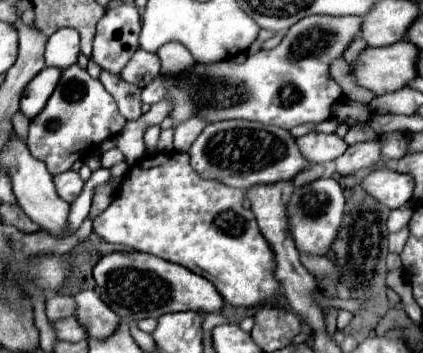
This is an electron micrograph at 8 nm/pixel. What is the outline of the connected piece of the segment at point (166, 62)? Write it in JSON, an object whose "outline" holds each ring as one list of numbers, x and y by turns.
{"outline":[[180,42,164,44,156,54,162,62,162,72,166,72,170,76,174,76,178,72,184,72,186,68,190,68,190,64,194,64,194,58,190,56,188,48,182,46]]}

